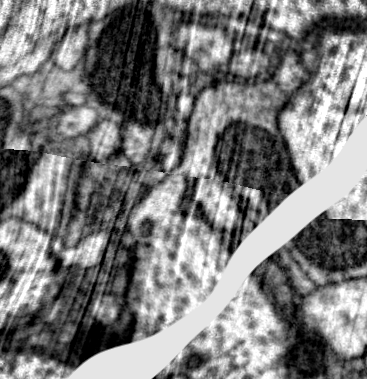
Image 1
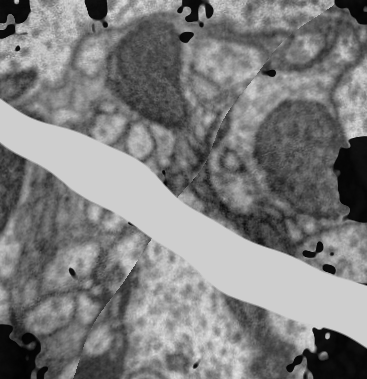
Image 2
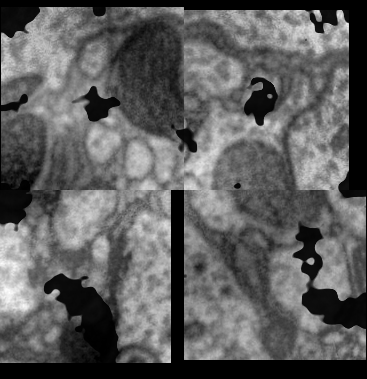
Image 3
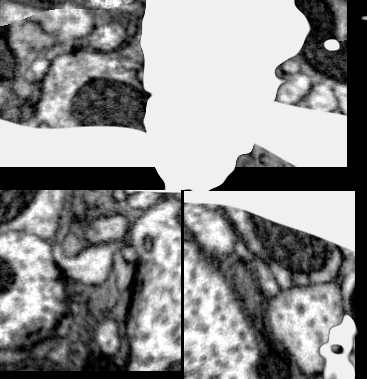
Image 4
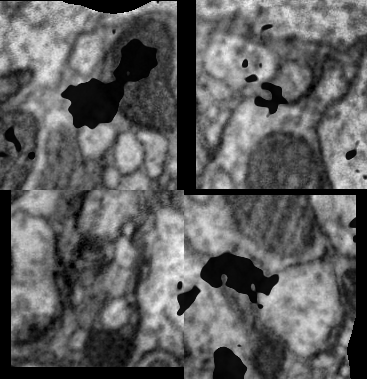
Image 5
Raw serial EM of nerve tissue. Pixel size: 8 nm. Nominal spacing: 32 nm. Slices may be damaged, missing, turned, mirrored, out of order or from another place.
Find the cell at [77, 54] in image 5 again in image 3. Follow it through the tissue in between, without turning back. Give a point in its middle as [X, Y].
[96, 55]

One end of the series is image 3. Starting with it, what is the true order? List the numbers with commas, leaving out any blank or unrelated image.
3, 5, 2, 4, 1

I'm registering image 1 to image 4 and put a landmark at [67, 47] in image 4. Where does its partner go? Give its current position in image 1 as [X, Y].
[207, 77]

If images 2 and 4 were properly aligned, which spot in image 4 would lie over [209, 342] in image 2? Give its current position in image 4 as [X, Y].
[212, 343]

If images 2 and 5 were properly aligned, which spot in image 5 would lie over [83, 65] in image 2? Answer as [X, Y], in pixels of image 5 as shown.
[79, 65]

